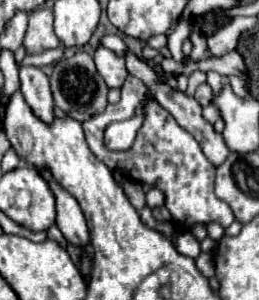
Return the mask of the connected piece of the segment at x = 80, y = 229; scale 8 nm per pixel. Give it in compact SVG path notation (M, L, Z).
M40 171L48 181L50 187L56 195L56 225L62 231L62 235L68 239L68 243L76 245L78 249L84 249L90 243L90 235L88 235L88 225L86 219L82 215L80 205L76 203L76 199L72 195L68 195L54 179L48 171Z

